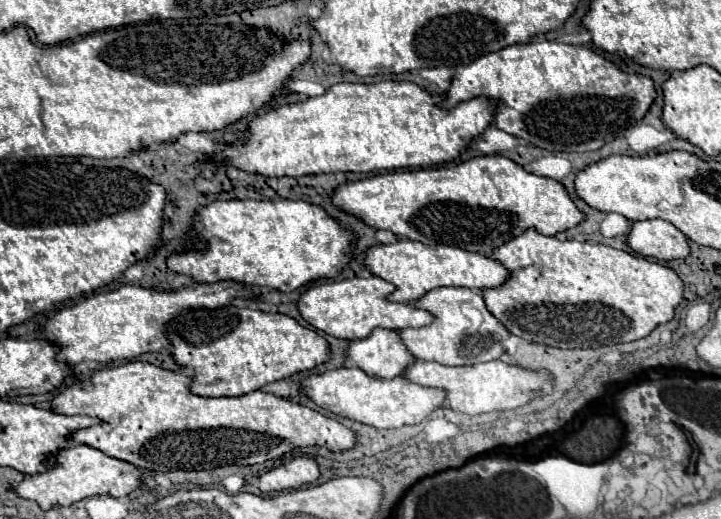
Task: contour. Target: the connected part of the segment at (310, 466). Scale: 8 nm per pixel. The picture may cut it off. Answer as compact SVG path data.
M294 457L294 461L282 463L268 473L260 475L260 491L284 491L284 489L298 489L302 485L314 483L320 477L318 463L312 457Z

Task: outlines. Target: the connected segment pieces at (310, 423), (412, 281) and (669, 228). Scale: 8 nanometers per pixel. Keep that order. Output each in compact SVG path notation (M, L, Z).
M124 363L118 367L108 367L92 373L90 377L78 379L60 391L50 409L56 413L78 413L100 419L98 425L88 429L78 429L68 435L70 441L94 447L112 455L116 459L124 459L142 471L174 471L174 469L216 469L224 465L254 465L264 463L268 459L278 459L286 451L294 447L308 445L324 445L332 451L344 451L354 447L354 433L338 423L336 419L324 417L318 411L296 405L288 399L276 397L264 391L252 391L240 397L198 397L188 389L190 379L186 375L178 375L168 369L160 369L150 363Z
M398 239L398 243L390 245L372 245L364 253L364 265L368 271L388 283L392 283L396 289L388 295L390 301L396 303L412 303L420 299L424 293L444 287L444 285L460 285L460 287L474 287L474 289L488 289L498 287L508 277L508 271L502 263L492 261L484 255L476 255L458 247L448 245L434 245L428 247L418 241L410 239Z
M662 219L636 221L628 233L628 245L638 255L660 261L684 259L690 253L688 239L672 223Z

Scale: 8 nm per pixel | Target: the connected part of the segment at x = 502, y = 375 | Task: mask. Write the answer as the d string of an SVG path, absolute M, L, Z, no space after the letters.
M414 361L404 369L404 379L412 383L420 383L422 387L440 387L448 399L446 407L468 413L468 415L480 415L488 411L506 411L516 409L524 405L534 391L548 393L552 387L550 375L546 371L526 371L514 365L508 365L504 361L488 361L488 363L476 363L468 367L446 367L440 363L428 363L428 361Z

